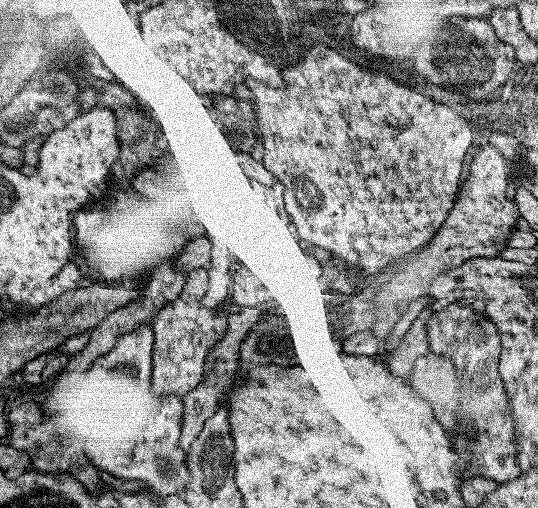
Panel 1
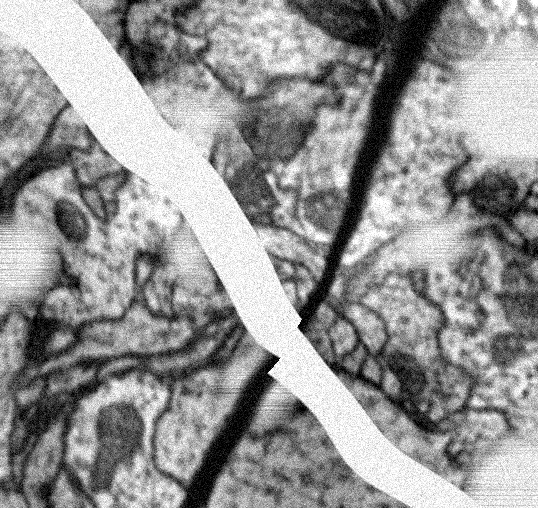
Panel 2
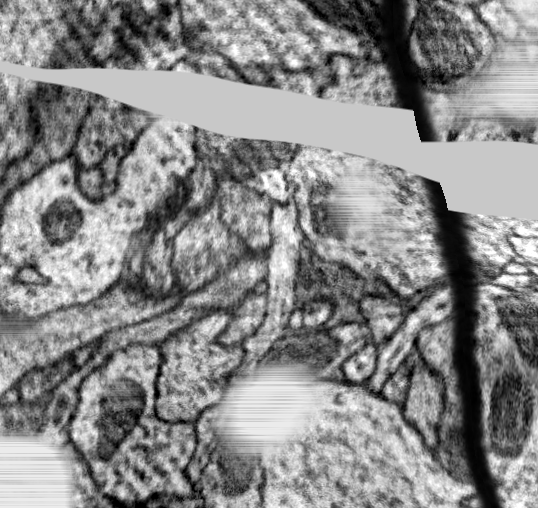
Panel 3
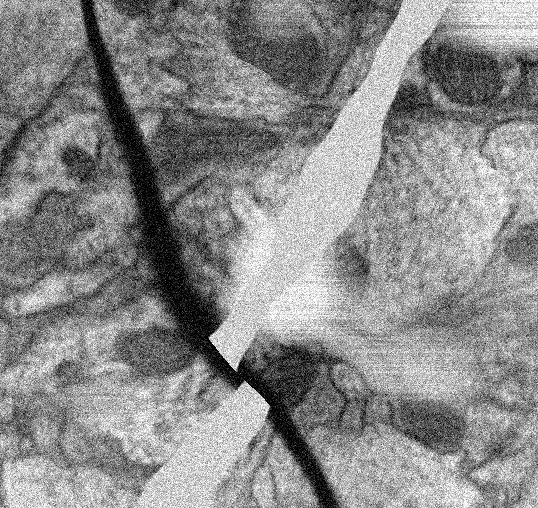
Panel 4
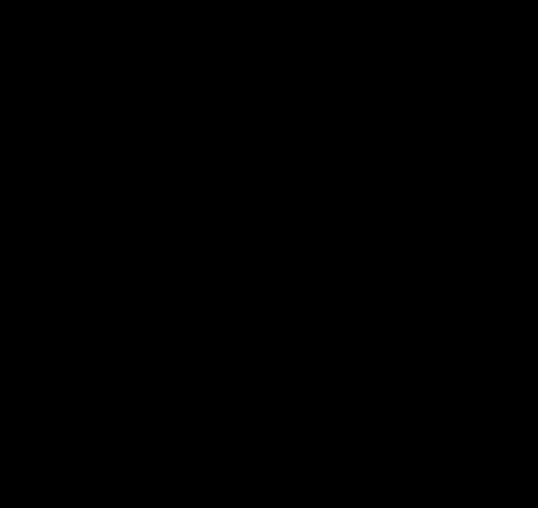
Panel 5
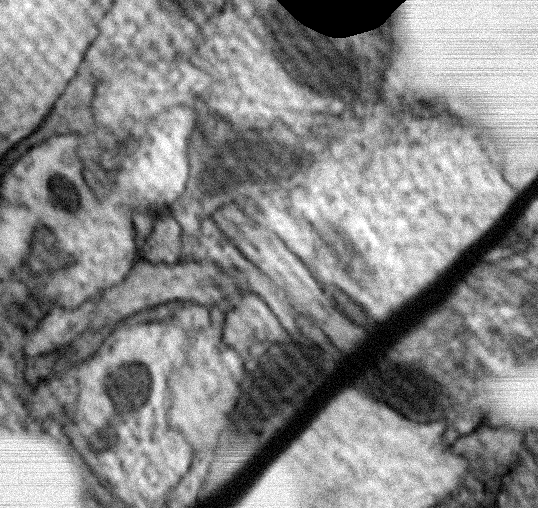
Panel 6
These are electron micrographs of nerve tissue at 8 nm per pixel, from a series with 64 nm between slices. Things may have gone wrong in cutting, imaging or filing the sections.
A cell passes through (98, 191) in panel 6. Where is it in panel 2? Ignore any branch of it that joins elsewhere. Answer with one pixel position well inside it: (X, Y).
(93, 199)

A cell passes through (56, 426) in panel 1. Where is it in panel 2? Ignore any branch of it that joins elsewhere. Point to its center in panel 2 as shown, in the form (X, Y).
(72, 505)

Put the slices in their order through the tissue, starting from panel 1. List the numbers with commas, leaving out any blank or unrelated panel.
1, 3, 2, 6, 4

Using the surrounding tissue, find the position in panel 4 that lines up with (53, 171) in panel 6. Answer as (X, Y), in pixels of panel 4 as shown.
(68, 146)

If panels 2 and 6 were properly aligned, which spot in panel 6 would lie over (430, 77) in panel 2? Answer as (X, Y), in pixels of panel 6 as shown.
(465, 136)

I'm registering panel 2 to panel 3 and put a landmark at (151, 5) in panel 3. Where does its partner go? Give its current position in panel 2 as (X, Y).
(169, 40)

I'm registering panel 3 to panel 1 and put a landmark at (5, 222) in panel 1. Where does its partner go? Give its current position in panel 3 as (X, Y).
(58, 250)

